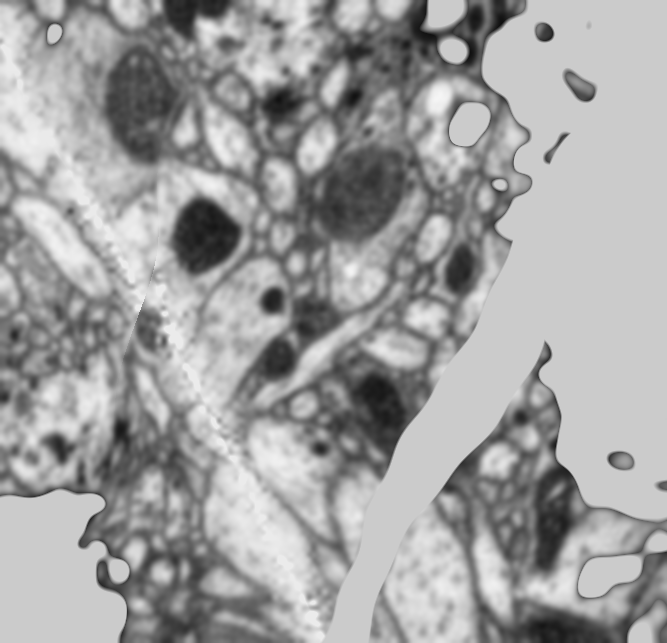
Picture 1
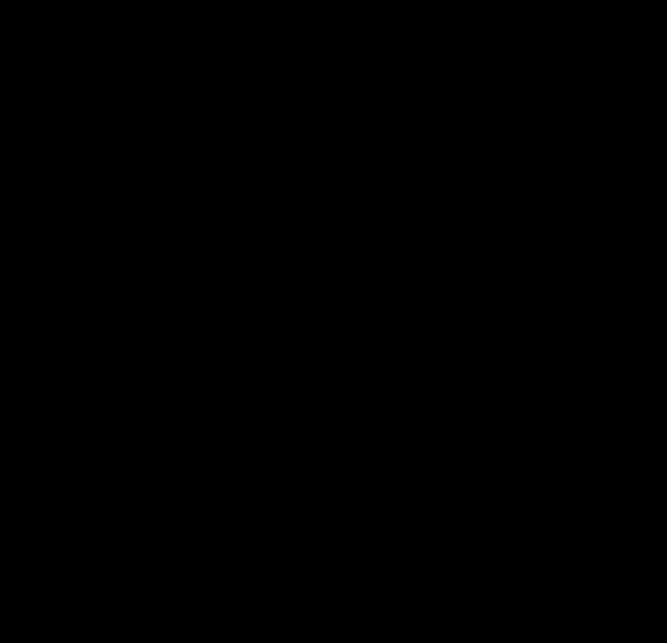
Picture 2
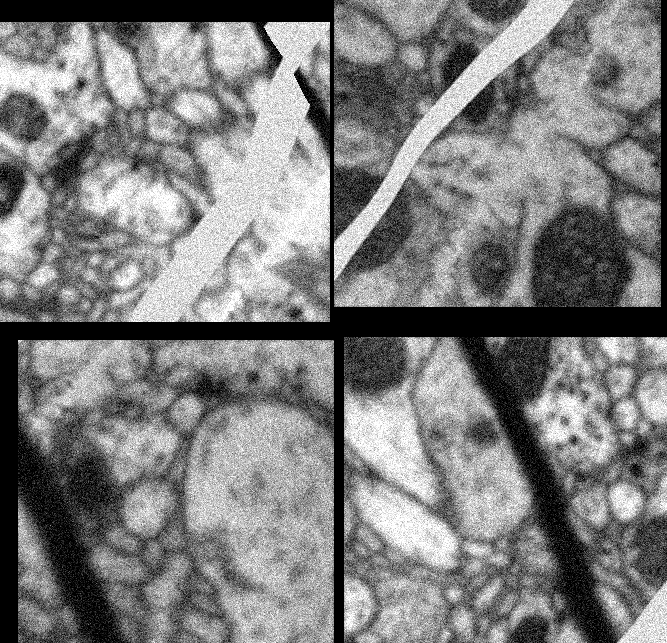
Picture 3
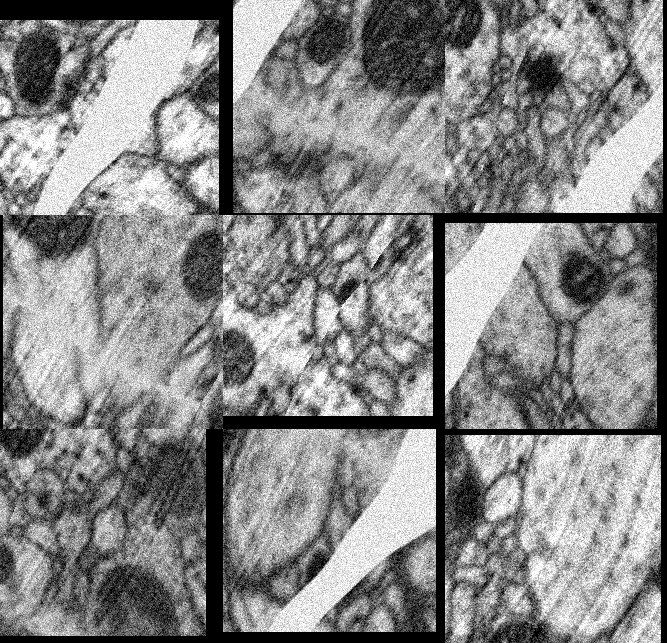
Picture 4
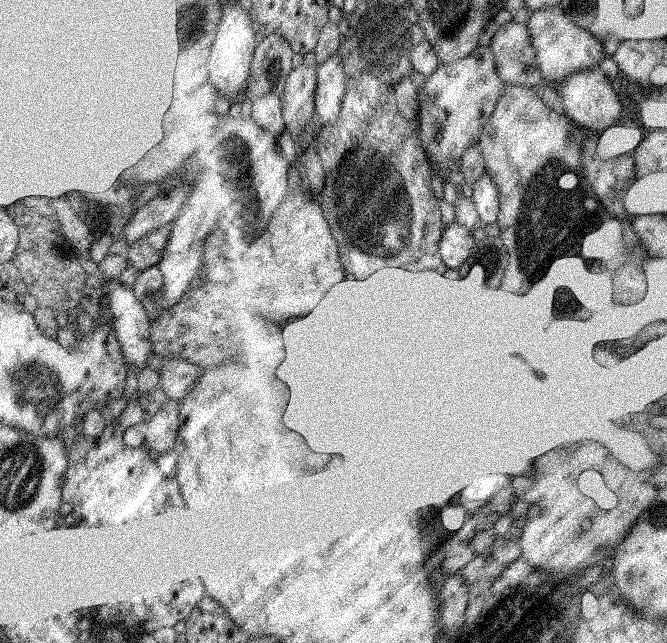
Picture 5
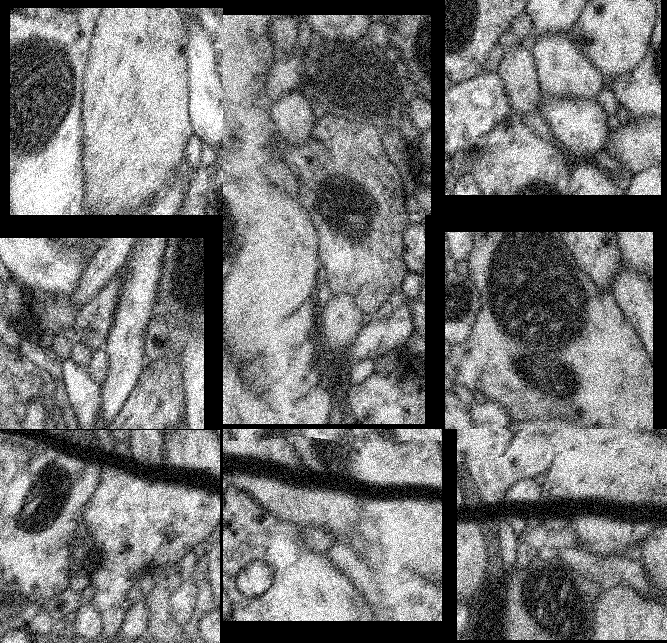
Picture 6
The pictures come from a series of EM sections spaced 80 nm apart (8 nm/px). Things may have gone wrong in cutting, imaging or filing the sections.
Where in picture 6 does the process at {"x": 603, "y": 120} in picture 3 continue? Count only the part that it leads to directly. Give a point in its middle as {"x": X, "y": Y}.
{"x": 563, "y": 73}

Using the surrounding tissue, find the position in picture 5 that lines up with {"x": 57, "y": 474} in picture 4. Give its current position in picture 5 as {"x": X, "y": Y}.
{"x": 283, "y": 39}

